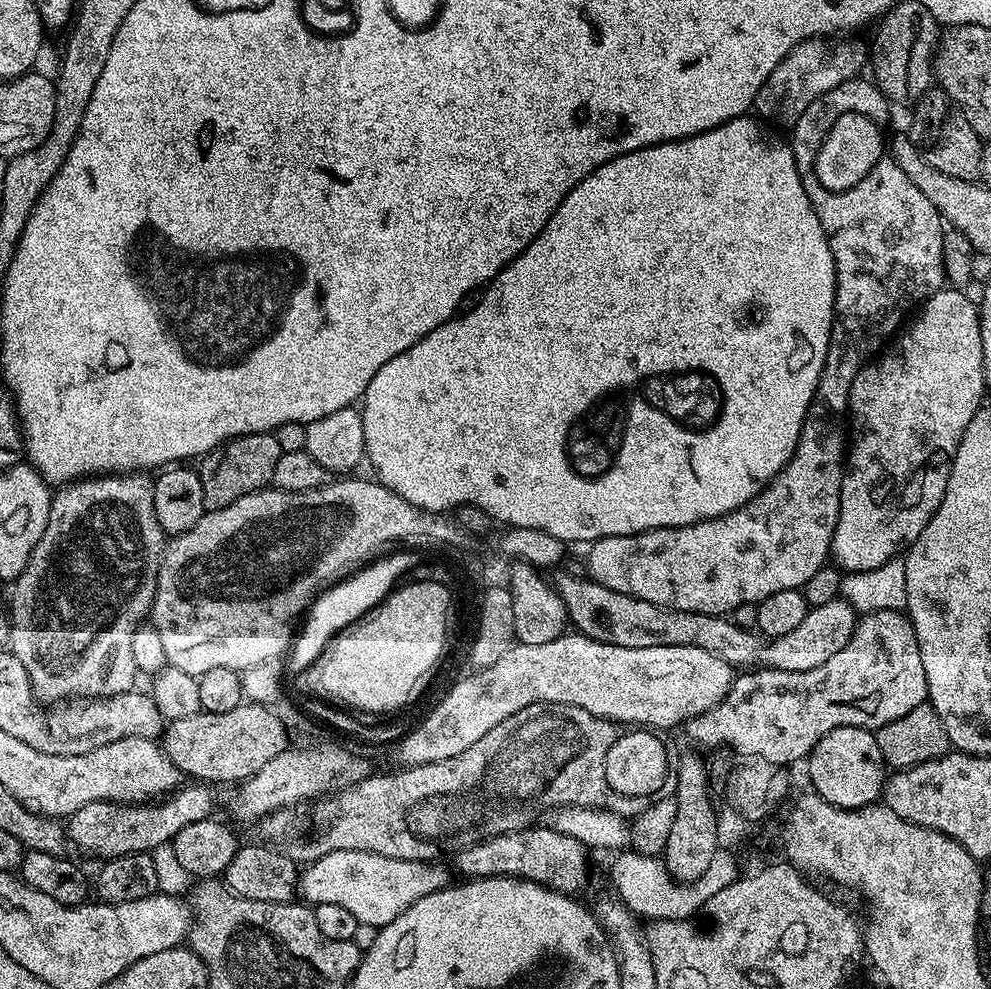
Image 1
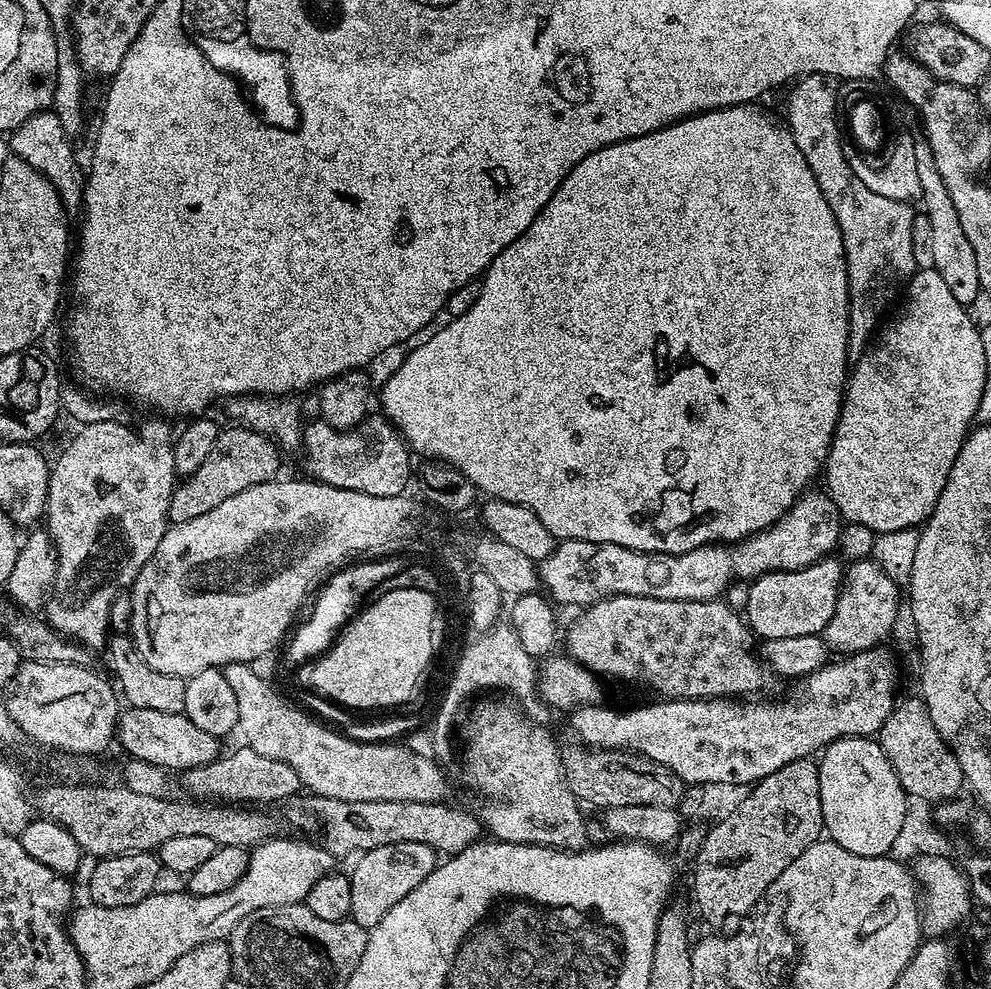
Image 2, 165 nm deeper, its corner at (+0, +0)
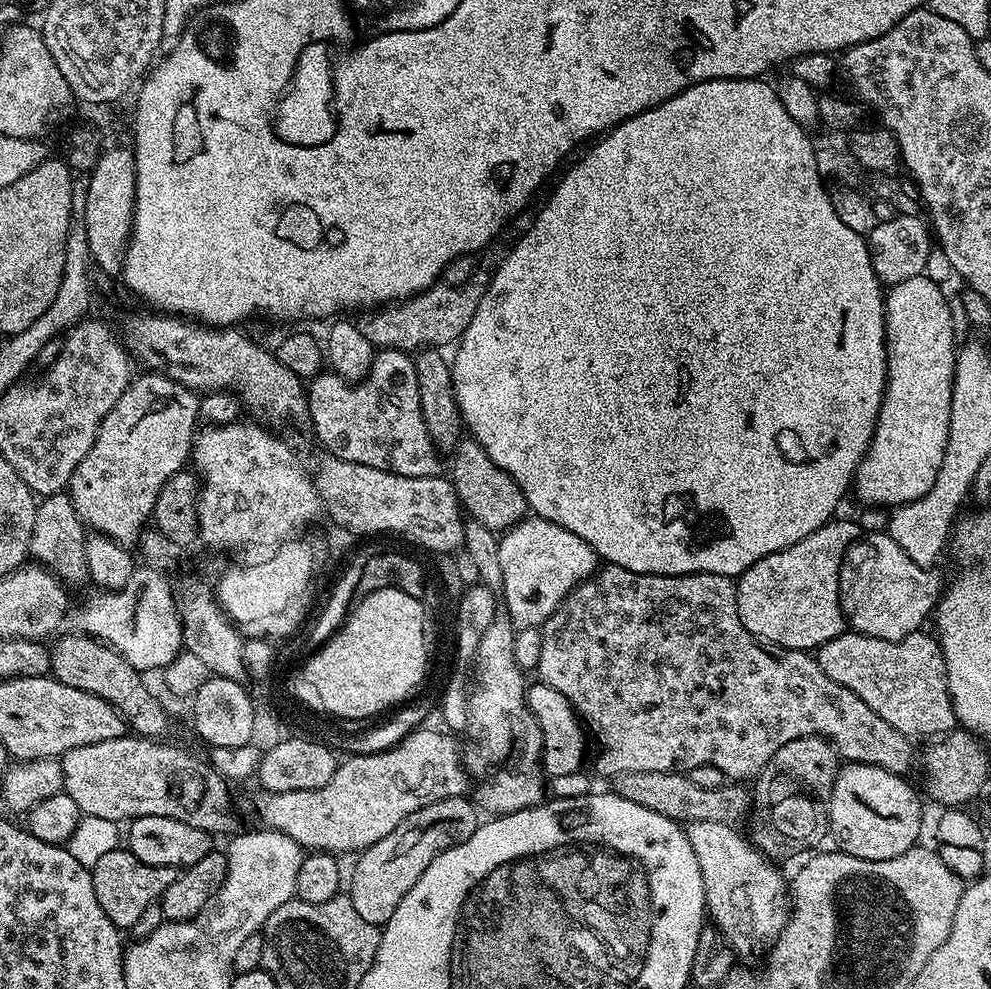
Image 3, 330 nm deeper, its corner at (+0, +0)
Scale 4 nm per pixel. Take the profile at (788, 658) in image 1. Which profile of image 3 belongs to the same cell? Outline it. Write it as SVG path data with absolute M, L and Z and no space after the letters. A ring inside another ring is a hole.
M887 531L870 532L851 544L842 558L840 567L840 609L851 631L860 632L870 638L883 640L901 640L912 632L925 627L924 619L933 615L934 609L942 595L942 583L935 571L918 566L902 551L902 546L890 538Z

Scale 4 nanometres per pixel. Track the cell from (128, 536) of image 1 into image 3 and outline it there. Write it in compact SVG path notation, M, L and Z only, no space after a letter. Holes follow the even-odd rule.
M149 371L144 375L148 376L137 375L133 379L122 398L118 398L114 410L106 414L94 446L90 446L90 454L78 462L78 470L74 470L72 481L66 489L83 525L125 546L135 545L139 541L146 528L144 523L149 523L154 502L158 502L162 486L189 463L200 420L200 396L197 393L159 372Z

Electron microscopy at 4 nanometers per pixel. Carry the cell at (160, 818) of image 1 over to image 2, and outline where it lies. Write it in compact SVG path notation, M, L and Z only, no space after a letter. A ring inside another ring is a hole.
M239 746L229 756L217 755L214 762L194 766L183 773L184 784L192 792L201 792L201 797L211 798L216 802L227 802L232 806L268 806L279 800L288 802L301 791L302 785L298 774L294 774L286 762L278 762L278 758L266 758L266 754L258 754L258 750L247 746Z

